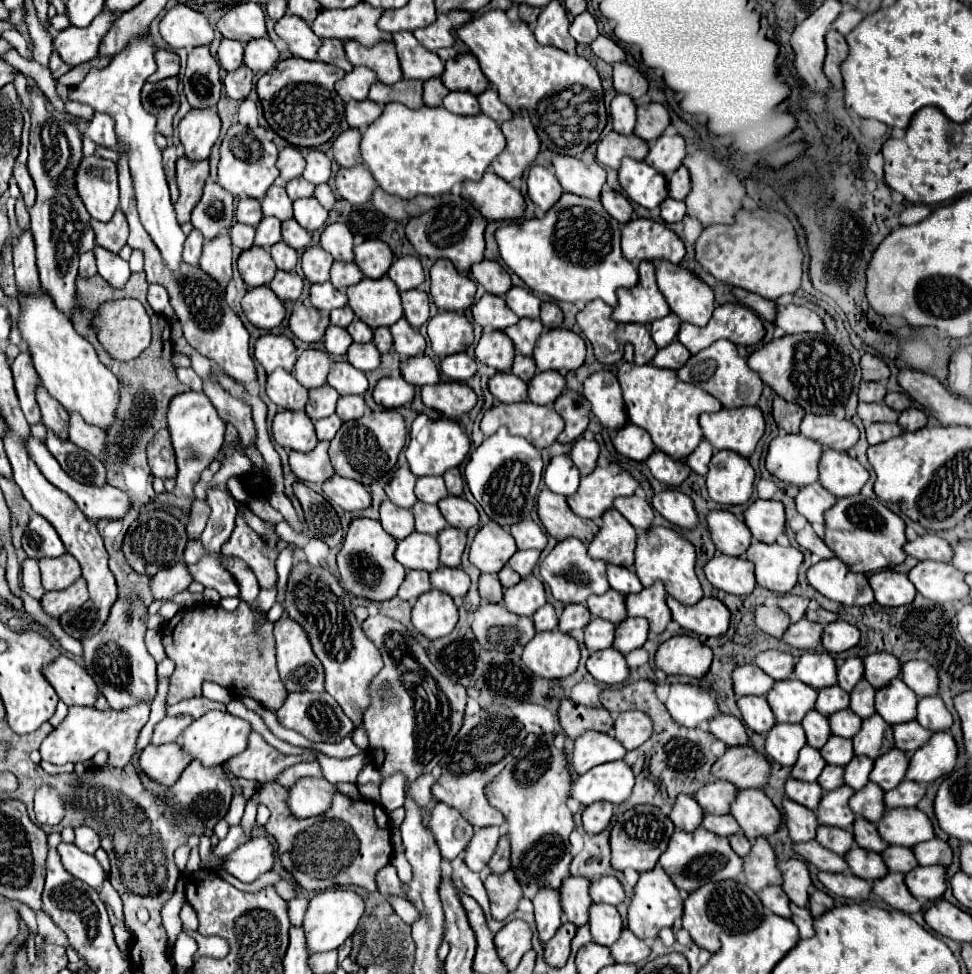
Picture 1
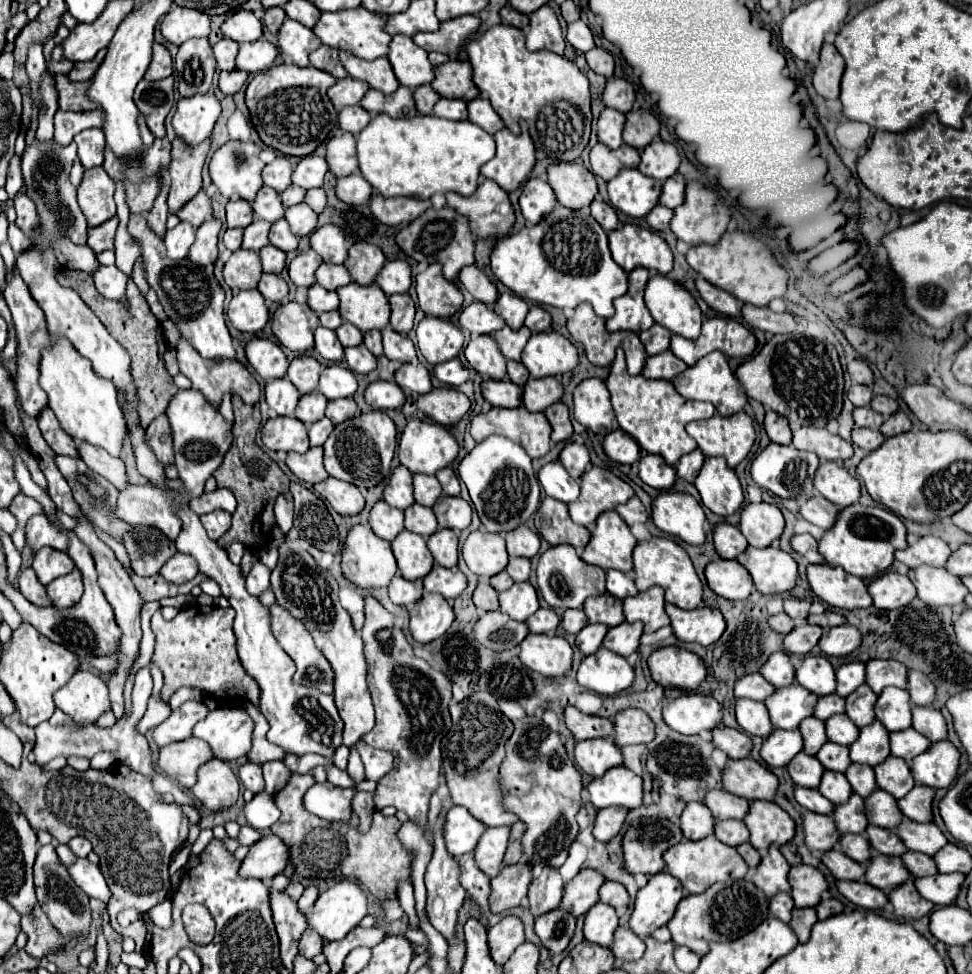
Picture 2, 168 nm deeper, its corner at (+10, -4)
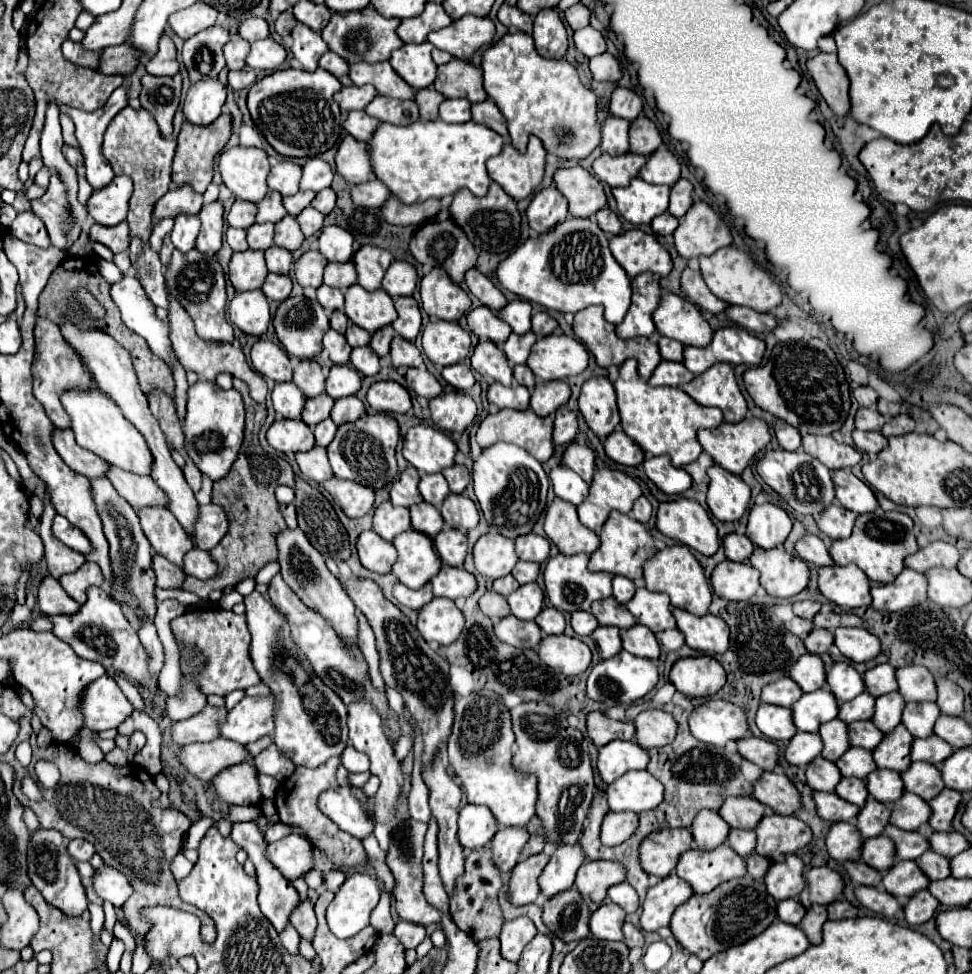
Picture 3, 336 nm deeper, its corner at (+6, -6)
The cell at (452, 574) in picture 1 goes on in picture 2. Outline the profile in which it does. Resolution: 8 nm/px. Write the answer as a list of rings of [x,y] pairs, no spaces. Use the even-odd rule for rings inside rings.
[[[434,564],[430,574],[424,578],[424,588],[428,592],[442,594],[446,600],[454,600],[464,592],[466,576],[460,570],[454,572],[454,570],[448,570],[448,568]]]

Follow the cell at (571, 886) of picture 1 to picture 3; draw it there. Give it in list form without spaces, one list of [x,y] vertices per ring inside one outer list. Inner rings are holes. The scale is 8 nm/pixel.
[[[588,860],[580,866],[574,886],[584,898],[590,898],[594,904],[602,904],[606,900],[608,888],[618,882],[624,882],[624,878],[626,868],[622,868],[620,862]]]

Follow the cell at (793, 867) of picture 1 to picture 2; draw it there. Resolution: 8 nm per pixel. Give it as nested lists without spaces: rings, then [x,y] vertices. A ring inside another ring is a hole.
[[[792,866],[788,872],[788,882],[792,886],[792,898],[796,908],[812,908],[820,902],[822,892],[828,888],[824,876],[814,866]]]

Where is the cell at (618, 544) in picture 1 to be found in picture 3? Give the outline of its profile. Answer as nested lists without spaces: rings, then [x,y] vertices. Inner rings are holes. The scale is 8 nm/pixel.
[[[614,510],[608,516],[608,520],[600,532],[600,540],[602,540],[600,548],[590,556],[590,564],[588,564],[590,572],[620,574],[630,580],[636,580],[642,576],[642,564],[656,554],[656,544],[654,544],[650,530],[644,524],[640,524],[638,520],[634,520],[628,514],[622,514],[618,510]]]

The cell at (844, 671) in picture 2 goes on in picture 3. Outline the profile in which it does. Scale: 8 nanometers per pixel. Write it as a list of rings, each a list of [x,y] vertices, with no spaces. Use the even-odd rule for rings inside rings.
[[[880,664],[872,670],[868,670],[864,674],[864,680],[866,680],[866,690],[876,698],[882,694],[898,690],[898,682],[894,678],[894,666],[892,664]]]

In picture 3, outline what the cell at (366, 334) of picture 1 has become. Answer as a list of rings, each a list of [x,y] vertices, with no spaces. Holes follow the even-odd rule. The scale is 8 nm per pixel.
[[[350,322],[348,330],[346,330],[346,340],[348,340],[348,344],[352,348],[356,348],[356,346],[368,346],[370,344],[370,338],[372,338],[370,332],[366,332],[360,326],[356,326],[356,324]]]

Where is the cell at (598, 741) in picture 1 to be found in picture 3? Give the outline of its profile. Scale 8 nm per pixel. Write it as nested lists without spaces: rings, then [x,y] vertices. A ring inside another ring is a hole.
[[[612,740],[598,750],[598,772],[606,784],[614,782],[628,770],[646,770],[650,756],[648,750],[630,740]]]

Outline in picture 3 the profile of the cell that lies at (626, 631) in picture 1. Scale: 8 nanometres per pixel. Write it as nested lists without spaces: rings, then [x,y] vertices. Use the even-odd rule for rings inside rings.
[[[642,624],[622,630],[622,644],[634,656],[642,656],[650,660],[656,660],[660,656],[660,644],[656,636]]]

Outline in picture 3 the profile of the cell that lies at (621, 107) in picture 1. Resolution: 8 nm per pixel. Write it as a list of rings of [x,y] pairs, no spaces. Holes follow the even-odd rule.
[[[608,116],[602,124],[602,150],[610,156],[620,156],[626,154],[630,144],[628,144],[628,120]]]

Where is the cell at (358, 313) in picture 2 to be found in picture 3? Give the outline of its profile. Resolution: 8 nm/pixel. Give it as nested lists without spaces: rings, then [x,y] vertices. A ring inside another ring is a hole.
[[[358,284],[346,290],[344,312],[356,326],[368,330],[370,334],[374,334],[382,326],[392,324],[398,318],[392,298],[382,288],[368,292]]]

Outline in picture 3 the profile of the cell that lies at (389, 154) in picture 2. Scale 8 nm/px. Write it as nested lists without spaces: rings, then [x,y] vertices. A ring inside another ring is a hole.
[[[418,120],[408,126],[380,124],[370,142],[370,160],[376,178],[382,180],[388,186],[388,190],[404,204],[416,204],[428,198],[441,199],[458,192],[460,188],[468,188],[474,196],[484,196],[490,186],[490,178],[486,174],[486,160],[498,156],[504,144],[506,140],[500,134],[496,134],[486,126],[480,126],[474,120],[466,124],[448,124],[444,120],[432,120],[432,122]]]

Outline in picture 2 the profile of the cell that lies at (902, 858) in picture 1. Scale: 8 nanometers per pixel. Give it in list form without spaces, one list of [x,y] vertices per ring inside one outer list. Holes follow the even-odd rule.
[[[904,852],[902,854],[902,864],[906,864],[906,870],[914,876],[914,878],[920,878],[920,876],[930,876],[930,874],[936,874],[936,866],[934,866],[934,860],[922,852]]]

